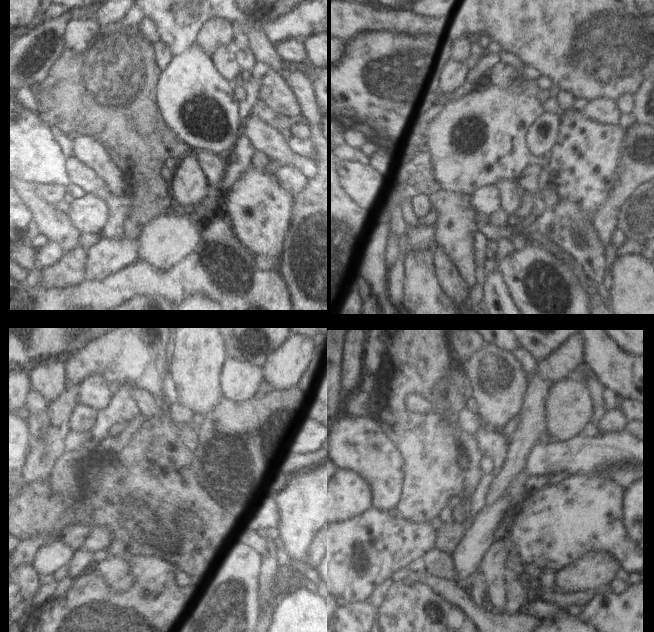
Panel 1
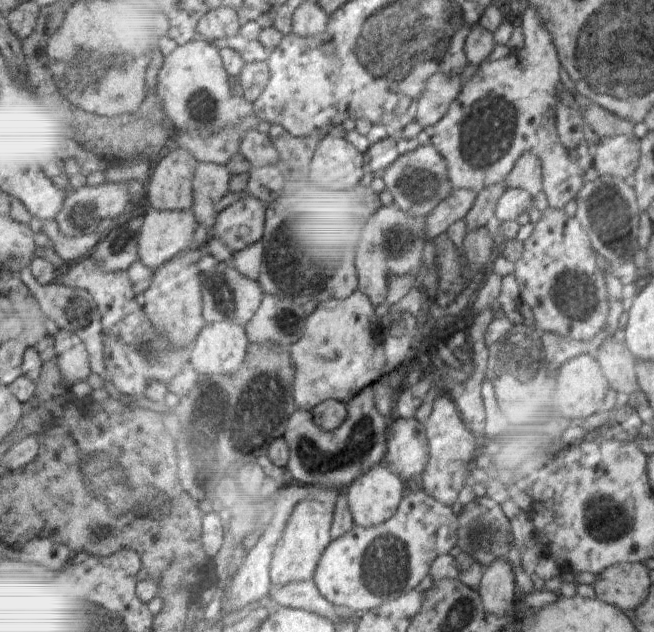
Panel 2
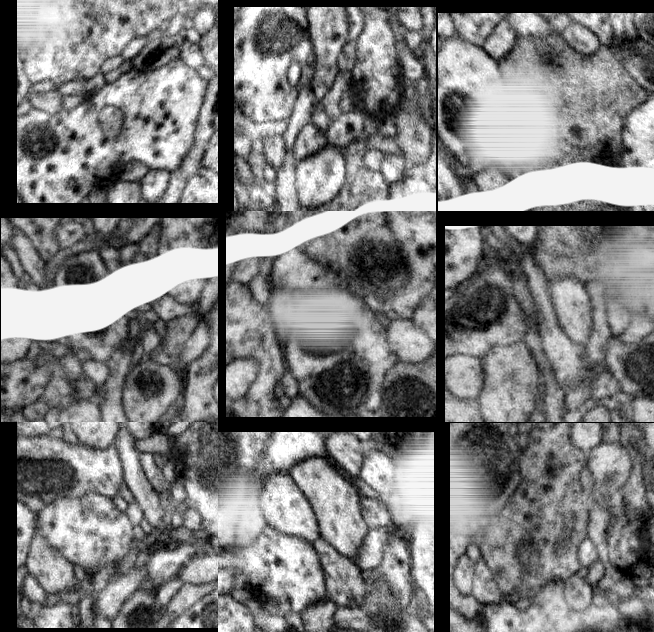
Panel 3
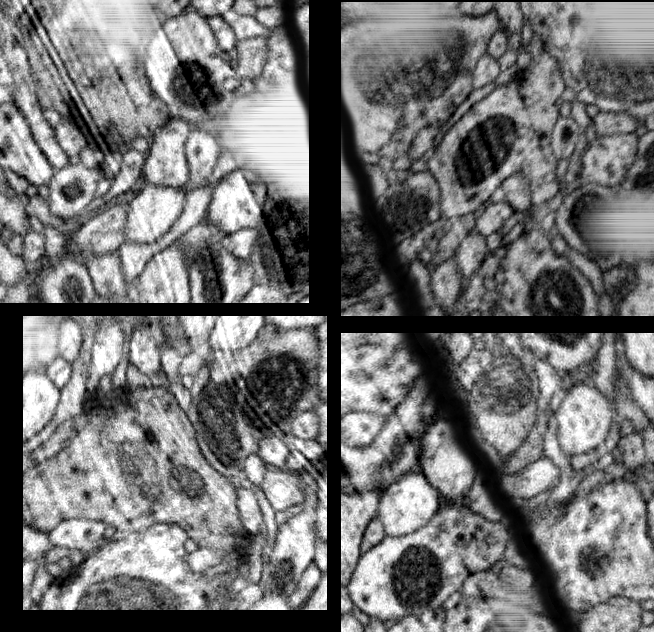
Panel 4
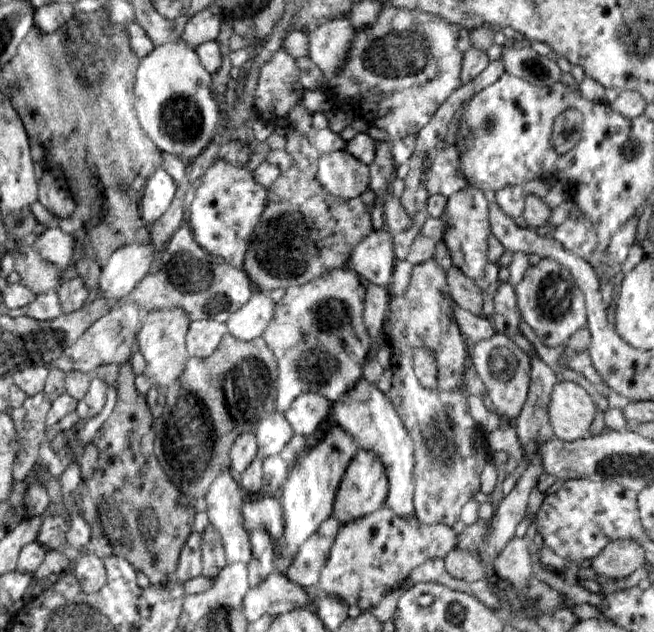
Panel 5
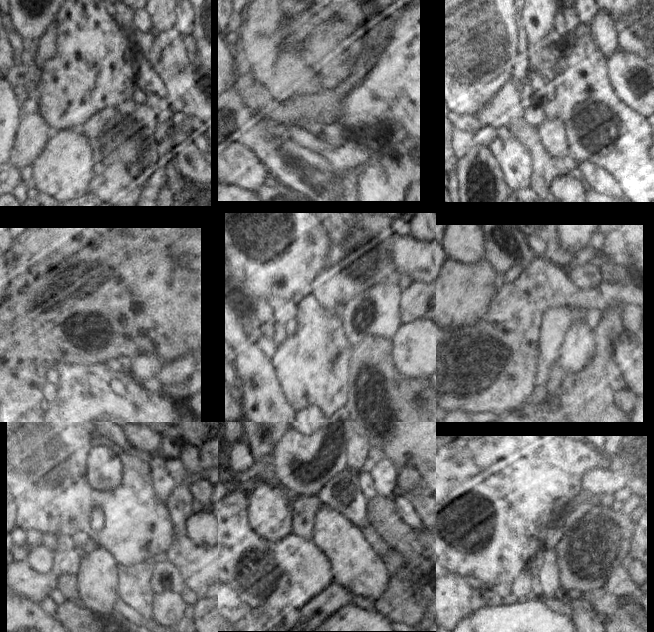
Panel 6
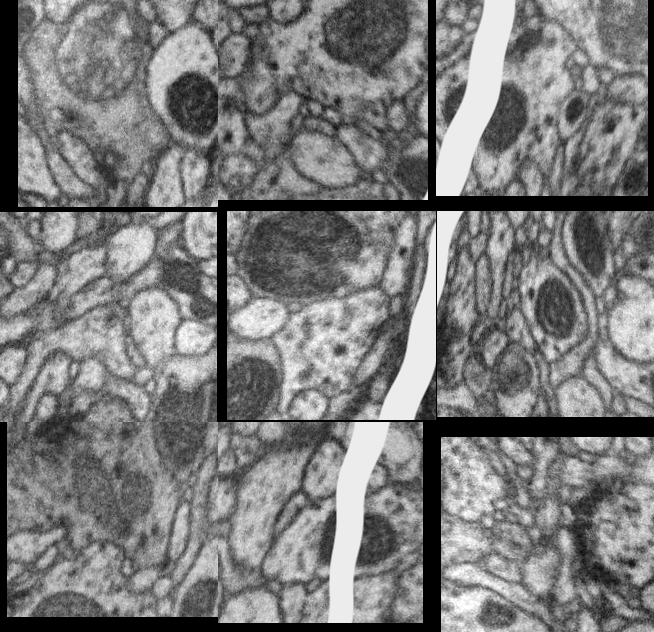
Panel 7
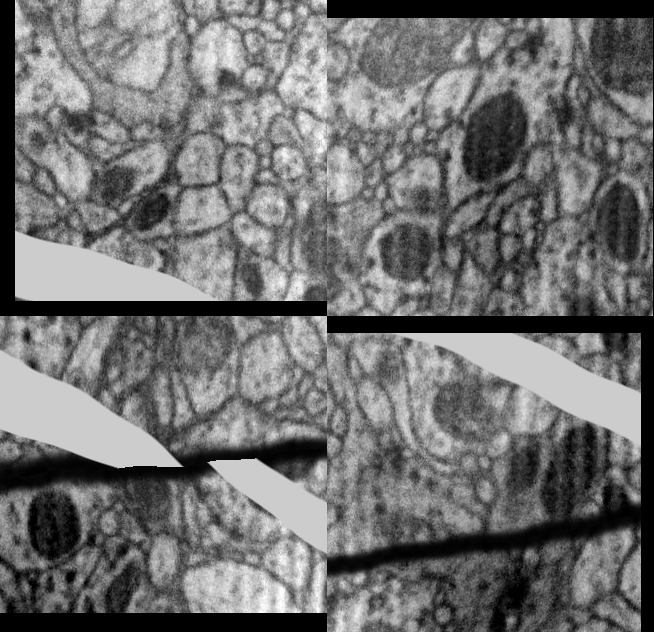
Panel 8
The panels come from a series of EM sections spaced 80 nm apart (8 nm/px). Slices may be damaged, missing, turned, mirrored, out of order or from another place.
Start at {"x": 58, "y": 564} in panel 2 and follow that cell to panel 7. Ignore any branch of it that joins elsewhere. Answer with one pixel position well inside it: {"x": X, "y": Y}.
{"x": 26, "y": 547}

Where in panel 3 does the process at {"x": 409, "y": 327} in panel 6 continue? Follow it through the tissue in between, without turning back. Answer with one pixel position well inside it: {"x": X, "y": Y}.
{"x": 460, "y": 373}

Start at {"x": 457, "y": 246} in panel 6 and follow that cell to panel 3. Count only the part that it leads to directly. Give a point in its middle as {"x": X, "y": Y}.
{"x": 574, "y": 306}

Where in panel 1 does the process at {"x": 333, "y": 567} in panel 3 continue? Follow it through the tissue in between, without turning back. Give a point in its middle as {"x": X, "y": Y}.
{"x": 326, "y": 536}

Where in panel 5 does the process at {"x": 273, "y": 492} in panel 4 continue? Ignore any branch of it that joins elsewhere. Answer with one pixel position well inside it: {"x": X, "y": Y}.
{"x": 269, "y": 513}

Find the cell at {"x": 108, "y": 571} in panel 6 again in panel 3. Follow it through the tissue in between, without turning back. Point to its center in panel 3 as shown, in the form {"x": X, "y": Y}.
{"x": 316, "y": 180}

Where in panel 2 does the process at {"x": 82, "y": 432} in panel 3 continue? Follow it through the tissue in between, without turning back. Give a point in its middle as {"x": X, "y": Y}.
{"x": 581, "y": 390}

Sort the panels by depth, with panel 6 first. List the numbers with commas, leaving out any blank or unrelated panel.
6, 8, 2, 4, 7, 1, 5, 3

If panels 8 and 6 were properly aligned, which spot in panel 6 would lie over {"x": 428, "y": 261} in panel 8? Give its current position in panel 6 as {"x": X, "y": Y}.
{"x": 242, "y": 239}

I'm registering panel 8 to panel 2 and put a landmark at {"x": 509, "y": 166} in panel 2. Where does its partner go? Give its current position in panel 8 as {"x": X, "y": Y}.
{"x": 515, "y": 175}

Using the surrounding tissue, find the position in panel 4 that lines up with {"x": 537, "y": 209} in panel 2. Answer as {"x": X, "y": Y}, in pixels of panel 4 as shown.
{"x": 522, "y": 217}

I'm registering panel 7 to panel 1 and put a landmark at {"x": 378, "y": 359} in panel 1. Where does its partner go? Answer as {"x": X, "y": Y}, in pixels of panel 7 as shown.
{"x": 399, "y": 347}

